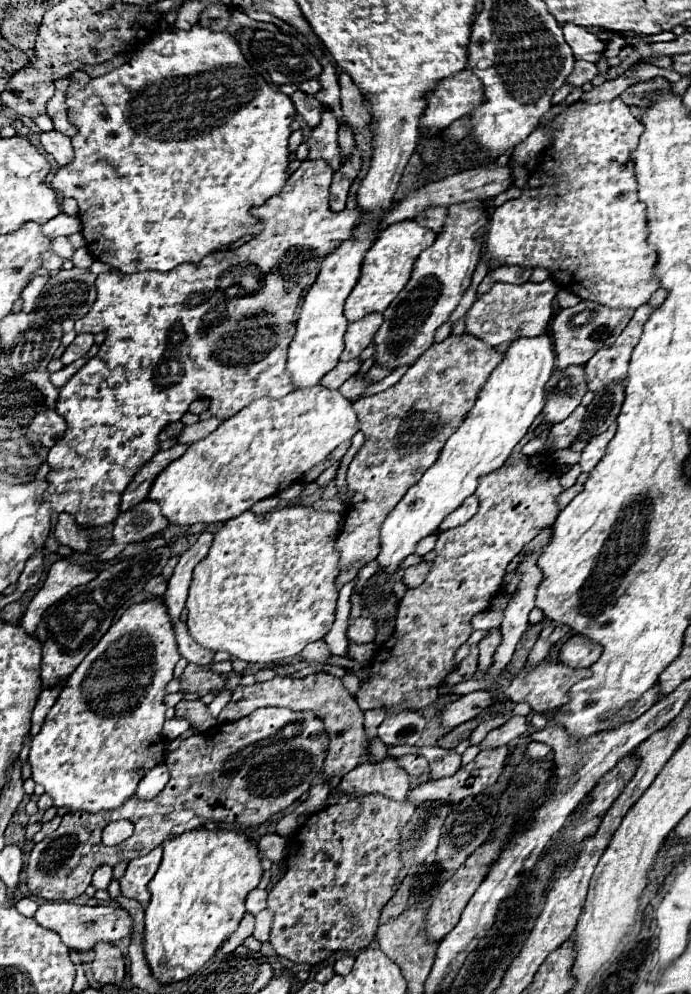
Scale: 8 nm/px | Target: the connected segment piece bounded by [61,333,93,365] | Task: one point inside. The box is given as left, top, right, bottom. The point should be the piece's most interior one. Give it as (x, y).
(82, 344)

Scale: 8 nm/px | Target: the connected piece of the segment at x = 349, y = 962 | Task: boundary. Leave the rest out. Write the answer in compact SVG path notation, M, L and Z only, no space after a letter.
M345 955L345 957L341 957L339 961L335 961L335 963L333 963L333 969L335 969L335 973L337 973L337 975L347 975L347 973L351 973L353 963L355 963L355 957Z

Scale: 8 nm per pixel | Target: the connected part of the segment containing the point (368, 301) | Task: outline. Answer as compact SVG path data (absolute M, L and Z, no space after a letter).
M407 219L403 223L393 223L391 227L383 229L375 241L375 245L367 251L365 263L361 267L361 277L351 291L347 303L345 303L345 317L347 321L359 321L369 313L383 313L389 303L395 299L395 295L407 285L411 277L411 269L415 263L415 257L435 241L435 233L427 227L421 227L417 221Z

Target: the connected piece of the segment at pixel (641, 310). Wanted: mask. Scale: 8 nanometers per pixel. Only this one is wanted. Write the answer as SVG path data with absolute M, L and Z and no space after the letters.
M643 305L635 309L633 319L629 325L623 329L623 333L617 337L617 341L609 347L599 349L587 363L585 363L585 373L589 381L589 391L599 391L605 389L613 381L625 381L627 379L627 369L629 369L629 359L635 349L635 345L641 339L643 325L655 311L655 305Z

